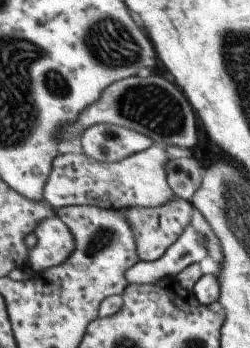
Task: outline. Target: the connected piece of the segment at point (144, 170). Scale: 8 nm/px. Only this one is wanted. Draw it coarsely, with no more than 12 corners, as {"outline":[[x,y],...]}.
{"outline":[[154,146],[122,162],[54,160],[54,209],[156,208],[178,198]]}

